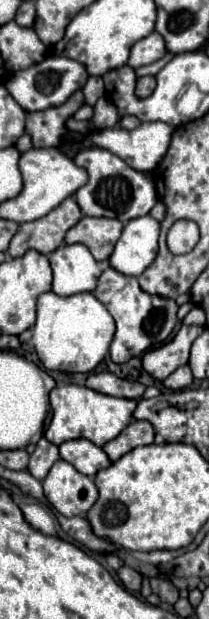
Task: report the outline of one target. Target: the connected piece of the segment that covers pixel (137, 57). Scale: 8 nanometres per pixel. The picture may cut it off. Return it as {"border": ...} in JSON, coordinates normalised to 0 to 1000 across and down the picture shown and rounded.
{"border":[[[727,50],[708,60],[670,63],[670,66],[632,76],[612,105],[651,111],[651,108],[679,108],[679,105],[708,105],[708,102],[756,99],[756,95],[775,95],[785,89],[794,89],[794,69],[785,69],[785,63],[775,63],[766,53]]]}

